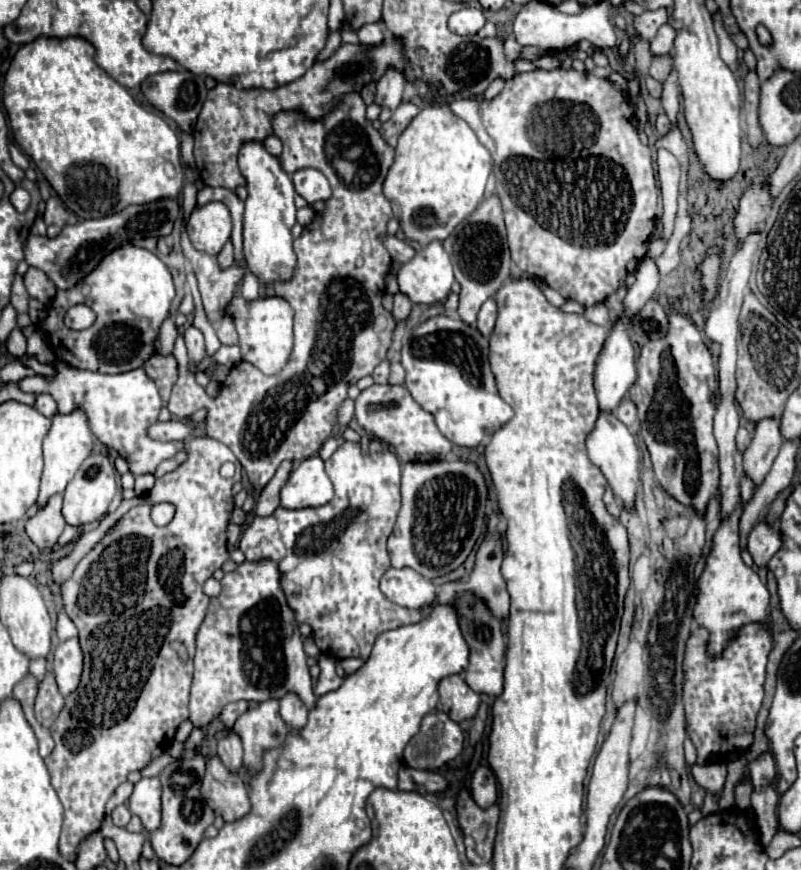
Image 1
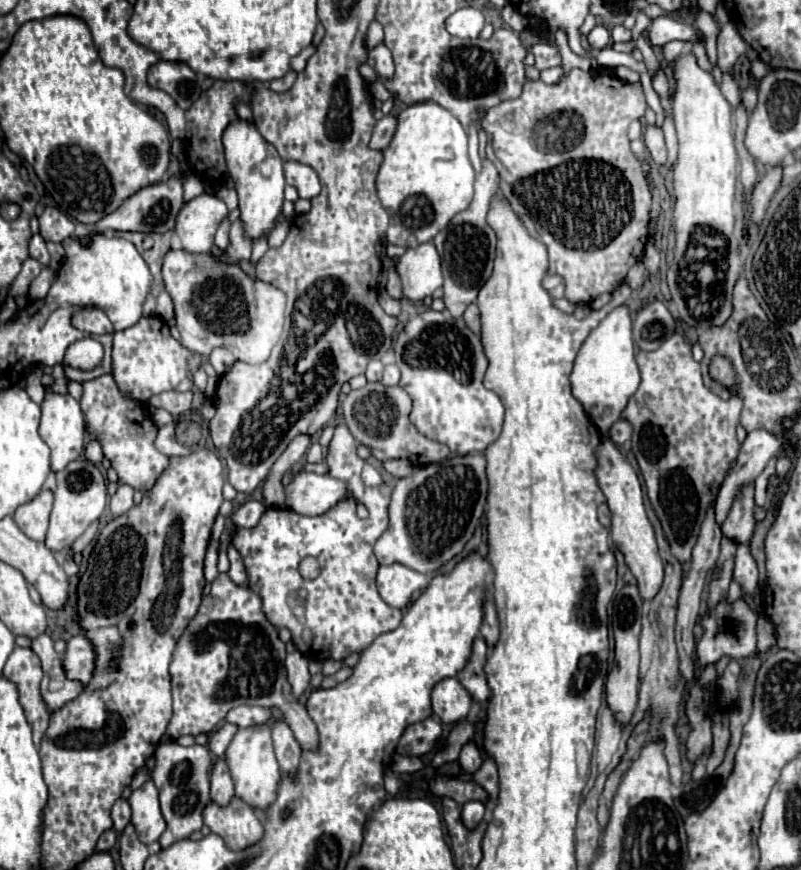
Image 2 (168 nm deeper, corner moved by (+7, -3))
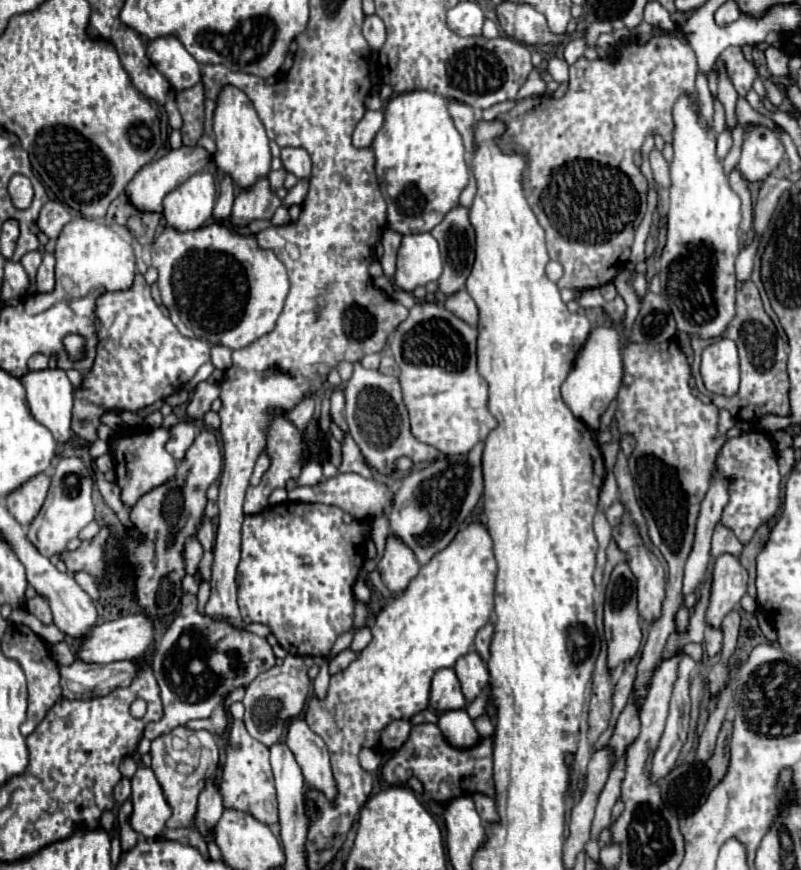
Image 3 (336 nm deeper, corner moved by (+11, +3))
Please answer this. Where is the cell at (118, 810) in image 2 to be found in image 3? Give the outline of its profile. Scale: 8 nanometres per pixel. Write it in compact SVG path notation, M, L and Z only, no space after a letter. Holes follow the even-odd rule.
M122 778L118 784L116 784L116 788L114 788L114 800L118 802L118 804L122 804L124 800L128 800L130 798L130 780L128 778Z

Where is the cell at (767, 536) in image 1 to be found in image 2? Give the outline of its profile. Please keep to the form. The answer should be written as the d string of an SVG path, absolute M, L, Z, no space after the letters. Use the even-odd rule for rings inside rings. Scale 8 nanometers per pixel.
M740 544L736 552L736 566L734 566L734 580L740 582L742 590L754 594L758 586L758 564L750 552L748 544Z

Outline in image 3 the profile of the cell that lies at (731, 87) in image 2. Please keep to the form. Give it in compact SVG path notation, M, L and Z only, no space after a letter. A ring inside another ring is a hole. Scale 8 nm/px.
M724 130L724 132L718 136L718 140L716 140L718 160L724 160L726 154L730 152L730 148L732 148L732 134L730 134L730 130Z

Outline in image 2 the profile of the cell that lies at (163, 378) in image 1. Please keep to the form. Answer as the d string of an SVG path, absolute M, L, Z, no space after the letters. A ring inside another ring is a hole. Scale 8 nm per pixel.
M144 316L138 324L114 334L112 348L112 366L114 380L120 390L138 398L150 400L154 394L174 390L182 378L190 376L196 368L206 368L208 360L200 354L192 354L178 340L172 338L168 324L158 316Z

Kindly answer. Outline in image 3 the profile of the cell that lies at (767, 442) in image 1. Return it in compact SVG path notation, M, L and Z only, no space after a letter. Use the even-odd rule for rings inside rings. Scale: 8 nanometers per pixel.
M718 524L714 528L714 536L712 536L712 556L718 558L722 554L734 554L738 558L740 552L742 552L742 544L732 534L732 530L728 530L722 524Z

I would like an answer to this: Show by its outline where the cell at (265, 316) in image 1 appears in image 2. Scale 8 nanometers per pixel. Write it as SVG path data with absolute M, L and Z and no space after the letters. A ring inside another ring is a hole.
M186 250L166 254L162 276L176 306L180 340L190 352L208 356L212 348L226 346L238 360L248 364L262 364L270 358L284 328L284 292L258 278L248 278L240 266L216 264L212 254L190 254Z

